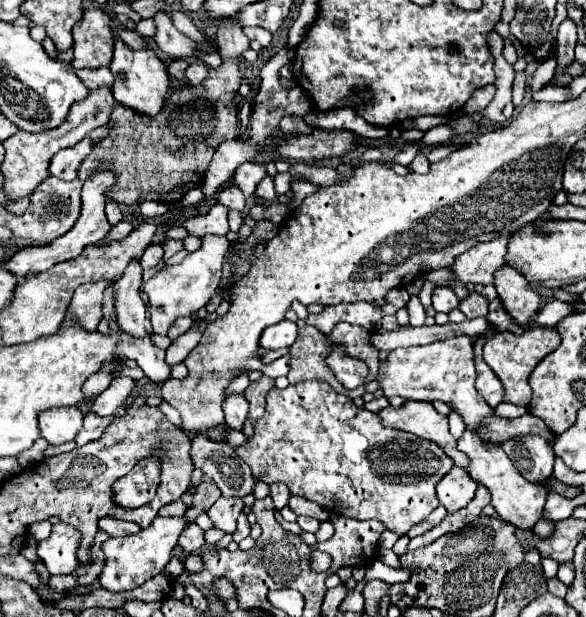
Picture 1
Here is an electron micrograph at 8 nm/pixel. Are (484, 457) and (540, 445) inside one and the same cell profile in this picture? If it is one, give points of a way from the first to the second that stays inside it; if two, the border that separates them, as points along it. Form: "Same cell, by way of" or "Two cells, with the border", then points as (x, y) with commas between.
Two cells, with the border (501, 447), (513, 463), (513, 466), (515, 466), (519, 474), (527, 482), (538, 485), (545, 484)

